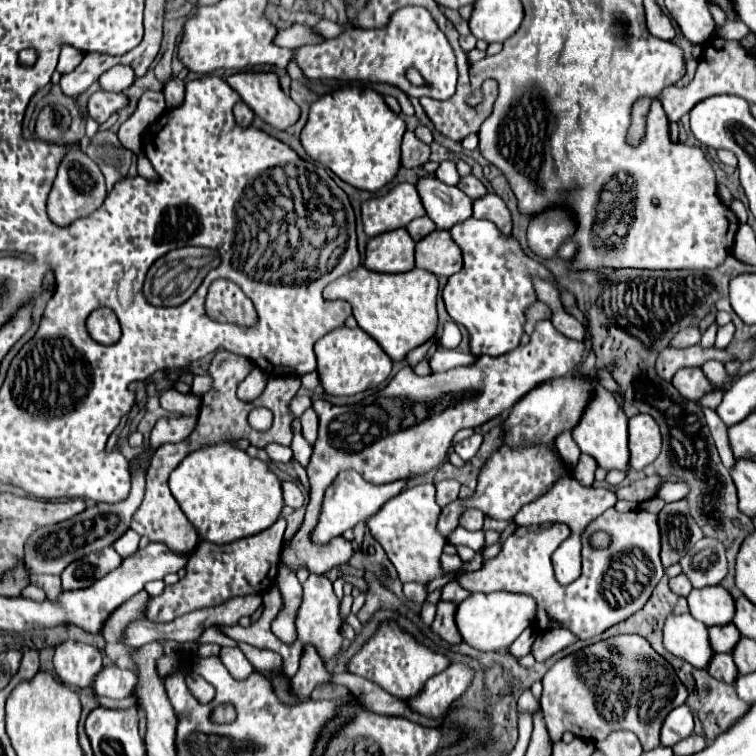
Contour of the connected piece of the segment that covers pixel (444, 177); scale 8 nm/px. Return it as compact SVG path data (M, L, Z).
M452 160L440 162L440 166L438 166L438 170L436 170L436 178L438 178L440 182L444 182L444 184L456 186L456 184L460 182L460 174L458 174L458 170L456 170L456 162L452 162Z

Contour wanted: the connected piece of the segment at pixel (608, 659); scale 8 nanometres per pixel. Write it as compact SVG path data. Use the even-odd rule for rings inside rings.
M634 634L596 642L592 646L582 648L580 652L574 652L566 658L558 660L544 674L542 684L544 684L544 692L542 692L540 704L542 704L544 720L548 726L548 734L554 744L560 742L560 738L565 732L571 732L576 737L596 742L596 740L600 740L598 734L602 734L604 730L624 728L624 730L632 730L640 738L644 750L652 750L652 748L660 746L660 728L662 728L668 712L674 710L676 706L684 704L688 698L688 692L686 692L684 684L678 680L674 668L660 654L656 654L644 638L638 638ZM604 666L614 668L616 674L606 672ZM606 714L618 714L618 716L608 720Z

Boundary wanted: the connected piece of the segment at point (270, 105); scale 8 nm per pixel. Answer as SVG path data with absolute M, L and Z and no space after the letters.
M238 72L226 78L226 82L240 94L242 102L266 124L276 130L286 130L298 120L298 106L292 102L278 84L274 74L262 72Z

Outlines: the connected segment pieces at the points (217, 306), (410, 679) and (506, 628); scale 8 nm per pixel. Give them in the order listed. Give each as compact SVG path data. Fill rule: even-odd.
M230 280L212 282L206 296L206 314L214 321L246 328L253 327L258 320L254 304Z
M384 624L378 634L368 640L362 650L350 660L350 672L364 676L368 680L372 680L374 684L382 686L386 692L390 692L396 698L412 698L414 694L420 692L420 688L424 686L424 682L442 672L444 668L448 668L448 658L442 654L434 654L432 650L428 650L426 646L418 644L410 634L402 632L396 624Z
M492 592L492 594L470 594L466 600L456 606L456 626L464 642L478 650L508 650L508 646L532 624L536 610L534 602L528 596L516 596L508 592Z

